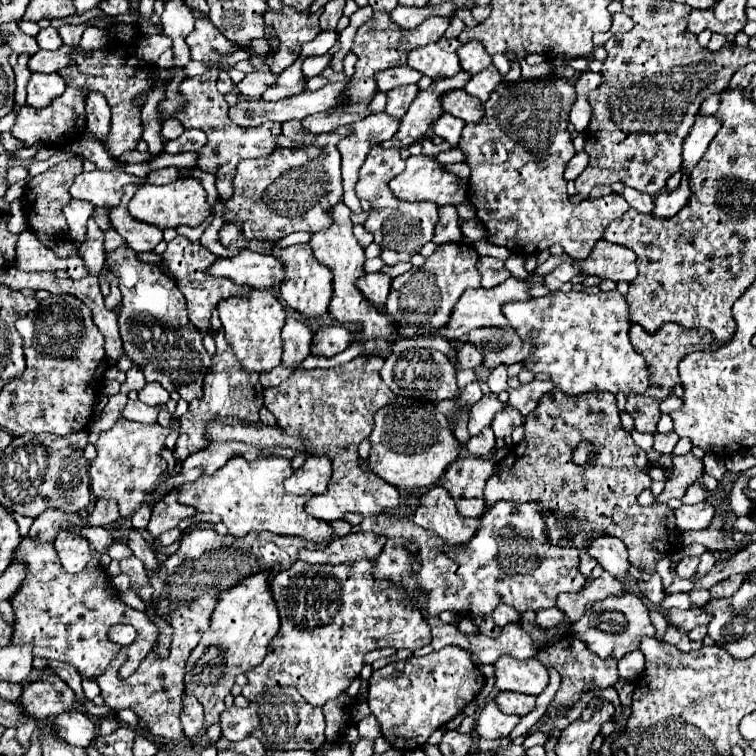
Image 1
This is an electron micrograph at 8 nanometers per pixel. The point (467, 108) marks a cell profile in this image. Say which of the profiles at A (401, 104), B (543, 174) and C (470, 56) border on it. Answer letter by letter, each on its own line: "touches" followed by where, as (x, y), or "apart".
A: apart
B: touches (481, 116)
C: apart

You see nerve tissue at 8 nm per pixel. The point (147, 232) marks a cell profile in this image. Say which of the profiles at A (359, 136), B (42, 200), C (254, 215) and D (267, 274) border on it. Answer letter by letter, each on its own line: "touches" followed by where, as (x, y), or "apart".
A: apart
B: apart
C: apart
D: apart

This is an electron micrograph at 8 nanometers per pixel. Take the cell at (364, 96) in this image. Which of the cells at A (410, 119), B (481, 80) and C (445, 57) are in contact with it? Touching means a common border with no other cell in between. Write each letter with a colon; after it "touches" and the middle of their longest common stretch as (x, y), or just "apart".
A: apart
B: apart
C: touches (421, 47)

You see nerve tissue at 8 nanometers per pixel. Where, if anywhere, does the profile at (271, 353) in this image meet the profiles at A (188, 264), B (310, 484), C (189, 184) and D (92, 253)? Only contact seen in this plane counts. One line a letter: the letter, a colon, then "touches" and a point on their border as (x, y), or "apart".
A: touches (233, 296)
B: apart
C: apart
D: apart

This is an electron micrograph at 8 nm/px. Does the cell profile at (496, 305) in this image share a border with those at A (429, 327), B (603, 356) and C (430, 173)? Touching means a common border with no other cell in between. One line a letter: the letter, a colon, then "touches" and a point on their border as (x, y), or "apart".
A: touches (454, 307)
B: touches (511, 302)
C: apart

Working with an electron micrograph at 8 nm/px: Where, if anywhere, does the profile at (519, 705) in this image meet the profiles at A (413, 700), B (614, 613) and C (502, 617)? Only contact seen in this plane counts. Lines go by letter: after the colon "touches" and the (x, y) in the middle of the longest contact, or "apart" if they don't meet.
A: apart
B: apart
C: apart

